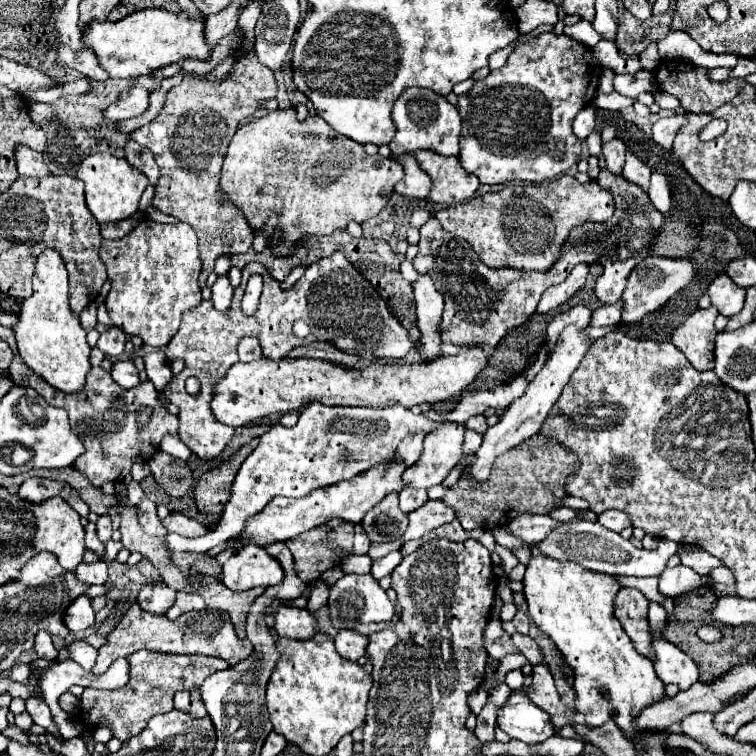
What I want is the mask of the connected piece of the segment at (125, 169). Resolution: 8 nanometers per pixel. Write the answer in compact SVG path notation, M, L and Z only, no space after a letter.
M92 154L88 156L76 174L86 184L86 206L96 218L98 224L120 222L130 218L138 210L140 196L148 186L148 178L140 174L140 170L132 168L124 158L116 158L112 154Z

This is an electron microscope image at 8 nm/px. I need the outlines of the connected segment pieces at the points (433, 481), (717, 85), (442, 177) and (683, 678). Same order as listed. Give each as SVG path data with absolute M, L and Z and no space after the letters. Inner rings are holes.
M446 424L424 438L420 460L404 472L404 482L410 488L432 488L450 474L462 454L464 440L462 424Z
M674 61L661 64L658 72L656 72L656 82L664 92L676 96L680 100L680 106L686 112L700 112L700 114L714 112L716 108L720 108L722 104L732 100L740 92L740 88L746 84L744 78L732 78L732 80L726 80L726 82L714 82L714 80L708 78L708 72L702 66Z
M416 150L414 156L434 180L428 200L440 204L460 204L468 198L474 198L480 180L460 166L458 156L442 156L432 150Z
M654 634L650 636L650 646L654 652L654 670L665 685L678 684L680 690L688 690L698 682L696 664L678 646Z

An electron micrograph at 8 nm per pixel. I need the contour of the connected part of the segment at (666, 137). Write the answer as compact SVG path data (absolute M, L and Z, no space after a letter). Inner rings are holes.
M676 114L676 116L670 116L670 118L660 118L654 126L652 126L652 138L654 142L662 148L662 150L672 150L672 142L674 142L674 136L676 132L686 124L686 120Z

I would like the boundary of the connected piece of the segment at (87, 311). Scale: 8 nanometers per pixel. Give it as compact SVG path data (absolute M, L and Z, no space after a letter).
M94 302L88 304L88 308L84 308L84 310L80 312L80 322L82 322L82 326L84 326L86 332L96 326L98 320L96 320L96 304L94 304Z

